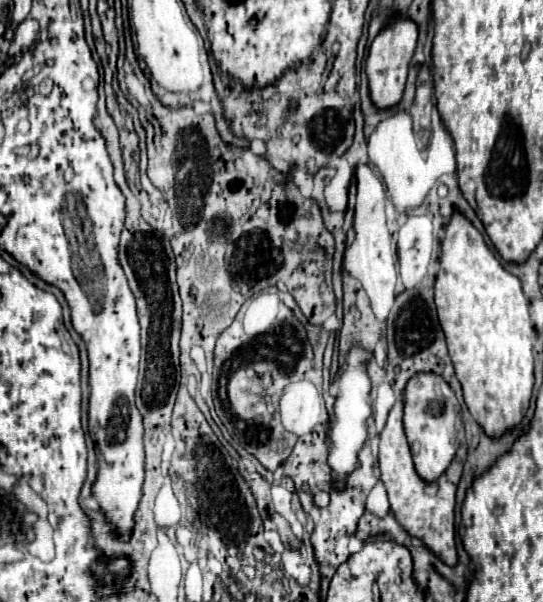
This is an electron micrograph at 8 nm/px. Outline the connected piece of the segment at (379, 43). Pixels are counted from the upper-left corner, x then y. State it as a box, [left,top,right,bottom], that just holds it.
[365,17,417,109]

